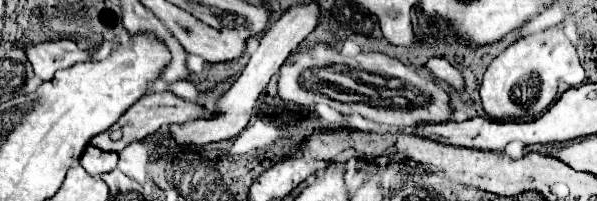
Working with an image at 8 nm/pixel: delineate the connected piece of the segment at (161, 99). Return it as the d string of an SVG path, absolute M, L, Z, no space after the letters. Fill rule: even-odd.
M151 92L151 94L145 94L139 102L135 102L107 132L101 132L101 134L93 136L93 140L89 144L103 150L103 152L121 152L127 144L131 144L135 140L143 140L145 136L155 134L163 126L181 124L181 122L193 120L193 118L207 118L207 116L213 116L213 112L209 112L209 110L205 110L205 108L193 104L193 102L185 102L171 92L163 92L163 94Z

